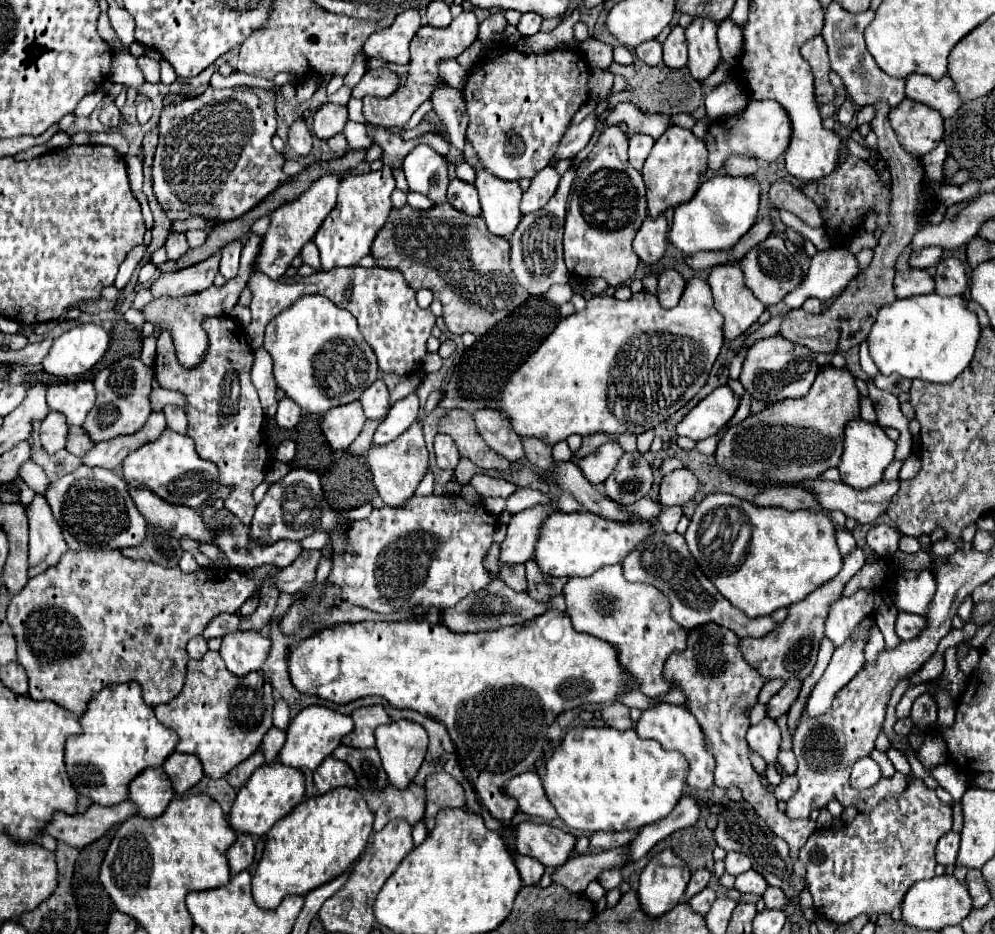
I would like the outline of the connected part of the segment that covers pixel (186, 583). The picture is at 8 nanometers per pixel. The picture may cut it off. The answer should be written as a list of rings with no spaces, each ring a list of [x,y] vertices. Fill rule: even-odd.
[[[84,550],[84,552],[64,552],[62,558],[58,560],[58,564],[50,566],[46,572],[34,576],[16,596],[12,596],[10,604],[8,604],[8,624],[14,632],[14,638],[18,642],[18,662],[24,666],[26,674],[28,674],[28,684],[30,684],[30,696],[34,700],[50,700],[56,702],[58,706],[74,712],[76,716],[82,716],[86,712],[88,702],[92,700],[92,696],[96,692],[100,692],[102,688],[110,686],[110,684],[120,684],[120,682],[138,682],[142,686],[142,694],[148,706],[158,706],[164,702],[170,702],[172,698],[176,698],[182,690],[184,684],[184,674],[186,674],[186,664],[188,664],[188,654],[186,654],[186,644],[190,638],[198,636],[204,632],[204,628],[210,624],[212,618],[216,618],[218,614],[236,614],[240,610],[240,606],[252,596],[254,592],[254,582],[250,578],[246,578],[242,572],[234,572],[232,568],[198,568],[196,572],[184,574],[180,570],[180,566],[174,568],[164,568],[158,566],[154,562],[144,562],[144,560],[130,560],[126,556],[122,556],[116,550]]]

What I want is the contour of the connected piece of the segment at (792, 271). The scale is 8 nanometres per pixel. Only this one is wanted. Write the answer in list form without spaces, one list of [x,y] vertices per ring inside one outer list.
[[[770,236],[766,242],[758,244],[758,248],[752,248],[742,260],[740,266],[744,270],[746,286],[754,292],[754,296],[764,304],[772,306],[784,300],[786,294],[790,294],[794,288],[798,288],[804,280],[802,266],[796,262],[796,258],[786,250],[784,240],[778,236]]]

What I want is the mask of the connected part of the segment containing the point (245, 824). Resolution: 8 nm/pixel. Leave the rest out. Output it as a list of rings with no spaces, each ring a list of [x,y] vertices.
[[[280,762],[272,766],[260,766],[250,776],[250,780],[240,788],[230,810],[230,826],[242,834],[264,836],[280,818],[290,814],[302,802],[302,798],[304,798],[304,776],[300,770],[282,766]]]

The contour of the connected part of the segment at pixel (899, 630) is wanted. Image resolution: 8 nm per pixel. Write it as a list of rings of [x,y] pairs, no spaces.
[[[898,612],[894,630],[900,640],[912,640],[914,636],[918,636],[918,632],[922,632],[924,624],[926,620],[922,616],[910,616],[910,612]]]

